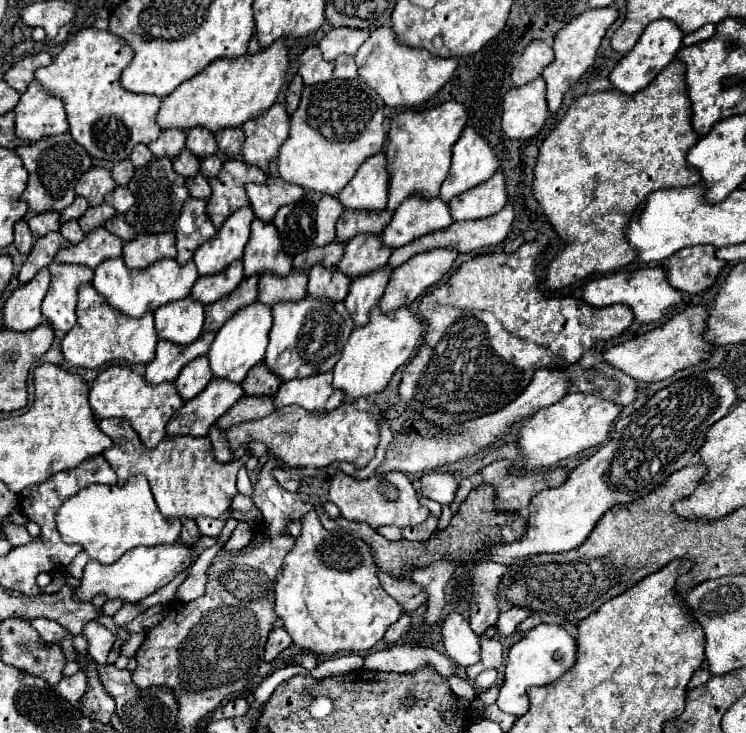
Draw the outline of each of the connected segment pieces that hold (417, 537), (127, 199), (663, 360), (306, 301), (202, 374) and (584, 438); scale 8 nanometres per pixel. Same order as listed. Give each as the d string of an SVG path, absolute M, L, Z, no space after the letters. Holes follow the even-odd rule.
M429 515L429 519L425 523L421 523L421 525L405 527L403 529L403 537L411 539L411 541L427 541L437 531L437 523L439 523L439 517Z
M115 187L111 193L107 193L105 201L109 205L115 205L117 213L125 213L135 203L135 197L127 187Z
M705 305L689 307L683 313L675 315L671 321L667 321L665 325L655 327L635 339L629 339L623 345L607 349L603 353L603 359L609 365L621 369L623 373L627 373L629 377L633 377L641 383L653 383L653 381L663 381L667 377L673 377L677 371L697 365L711 357L713 345L709 341L705 341L707 317L709 317L709 307L705 307Z
M305 295L299 301L283 301L283 303L279 303L279 305L273 307L273 329L269 333L269 347L267 347L267 353L265 353L265 363L283 381L303 379L303 377L311 377L315 373L325 373L325 371L333 369L335 363L339 361L341 349L345 347L347 337L351 335L353 327L355 327L353 319L351 319L349 311L345 309L343 301L335 303L335 301L327 299L327 297L317 299L317 297L309 297L309 295ZM283 355L289 355L287 363L281 363Z
M203 355L203 357L187 363L187 367L179 373L175 385L179 389L179 395L183 395L185 401L189 401L195 395L199 395L211 379L213 379L213 375L211 375L209 361L207 361L207 355Z
M567 393L559 403L541 409L519 429L517 445L525 457L527 469L549 467L585 449L601 445L607 439L621 409L621 405L603 397L595 397L593 393Z

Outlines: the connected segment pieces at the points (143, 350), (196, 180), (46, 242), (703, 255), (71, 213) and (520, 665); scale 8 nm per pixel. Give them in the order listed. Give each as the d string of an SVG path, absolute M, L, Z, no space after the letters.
M87 283L79 289L79 303L77 303L77 323L73 329L63 337L61 349L71 367L85 367L95 369L111 359L121 359L131 365L147 365L155 353L157 345L157 331L153 325L153 313L147 311L143 317L135 319L129 315L119 313L113 309L97 289Z
M201 173L195 175L195 177L191 177L191 179L187 179L185 187L189 189L191 197L195 197L195 199L205 199L207 201L211 197L211 187L209 187L207 179Z
M47 233L43 237L39 237L31 249L31 253L27 255L27 261L23 263L21 267L21 273L19 273L19 281L25 283L25 281L31 281L39 269L43 267L49 267L49 263L53 261L53 257L57 255L59 249L63 247L69 247L71 243L67 239L63 239L61 233Z
M713 245L681 249L665 261L669 283L685 293L701 293L715 285L725 263L717 259Z
M77 195L77 197L75 197L75 201L73 201L69 207L65 207L65 209L61 211L61 221L65 223L65 221L69 221L69 219L79 219L79 217L87 211L87 207L89 207L87 199Z
M541 623L535 629L527 631L525 637L509 649L505 679L497 697L497 707L503 713L511 713L515 717L525 715L529 709L527 689L531 685L547 685L549 681L559 679L575 663L575 649L575 637L561 625Z

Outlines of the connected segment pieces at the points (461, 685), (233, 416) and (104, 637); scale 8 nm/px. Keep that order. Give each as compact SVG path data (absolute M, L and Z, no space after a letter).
M451 675L451 677L448 677L447 680L456 696L463 697L468 701L472 701L476 698L476 690L468 681L456 675Z
M241 397L235 407L231 407L225 415L217 419L219 429L229 429L231 425L243 423L247 419L261 419L267 417L275 409L273 397Z
M99 621L87 623L85 629L83 629L83 635L85 635L87 645L89 645L87 647L89 655L101 665L107 663L107 655L109 655L113 643L115 643L115 635L107 627L103 627Z

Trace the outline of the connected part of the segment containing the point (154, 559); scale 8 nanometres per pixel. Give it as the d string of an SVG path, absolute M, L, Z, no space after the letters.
M177 539L175 543L159 543L153 547L137 547L131 549L131 553L123 555L115 565L99 565L97 561L89 561L81 579L81 587L75 589L75 599L77 601L91 601L97 593L107 595L109 599L123 599L129 603L137 603L157 589L165 587L173 577L177 577L183 569L193 565L199 555L193 553L195 543L183 543Z

